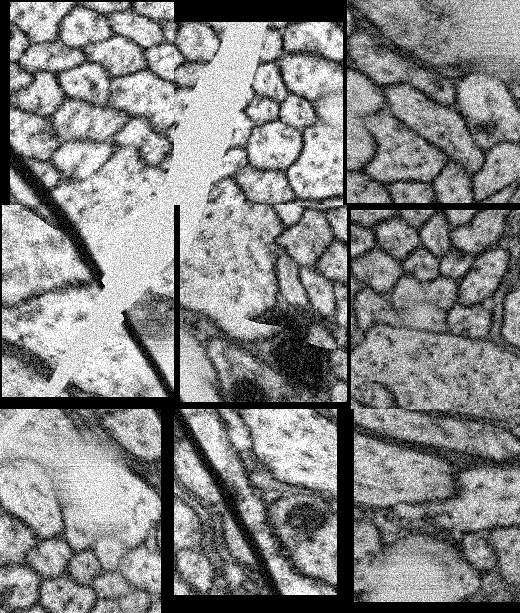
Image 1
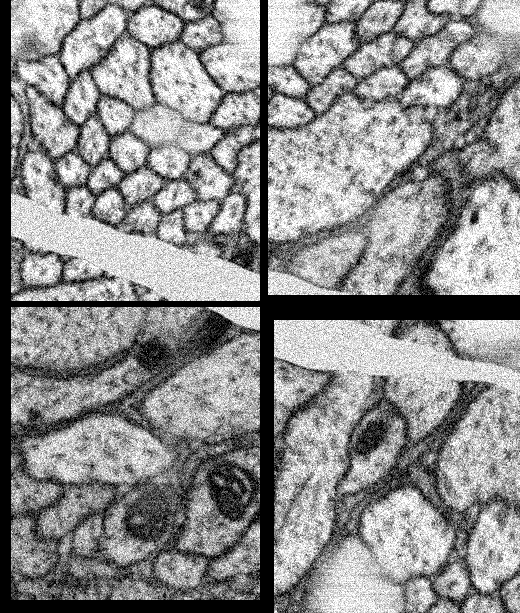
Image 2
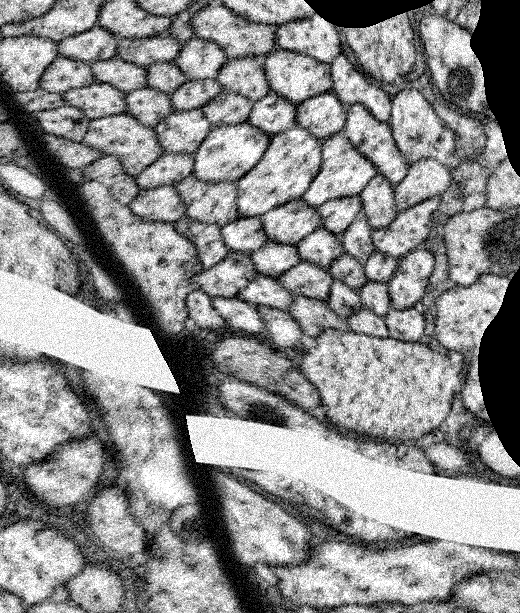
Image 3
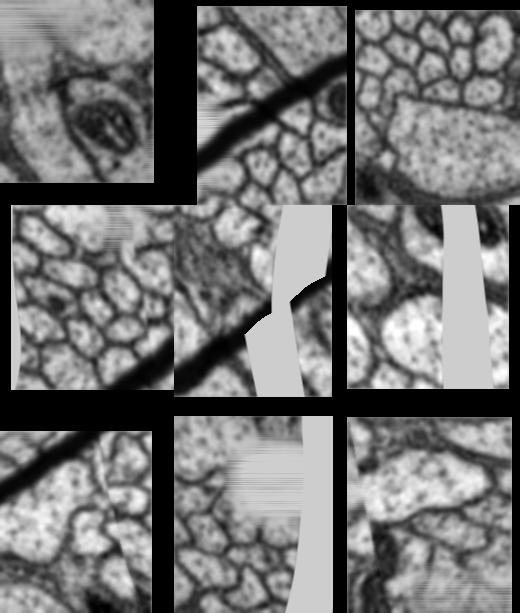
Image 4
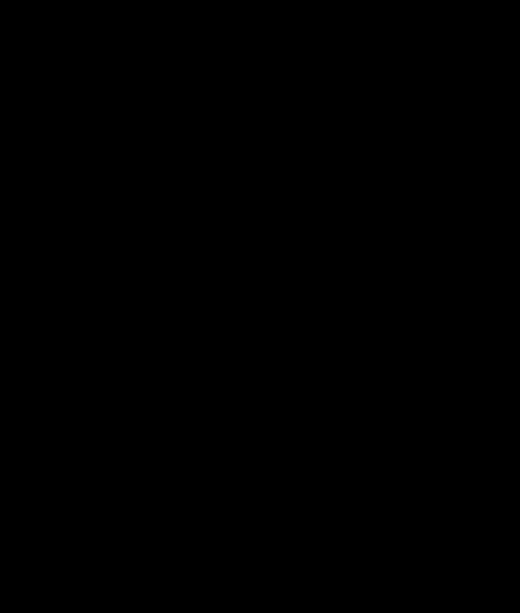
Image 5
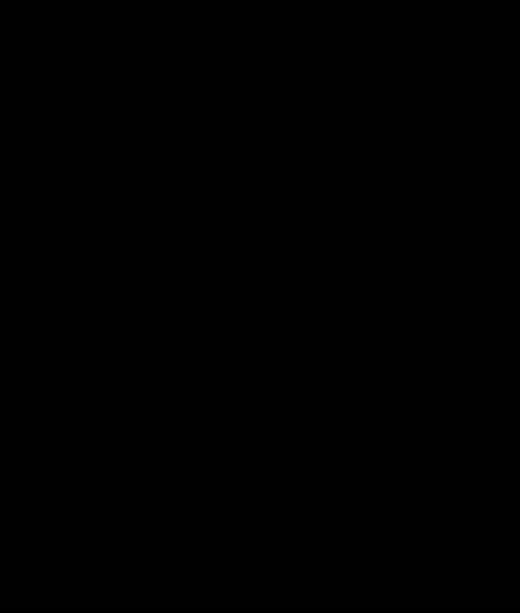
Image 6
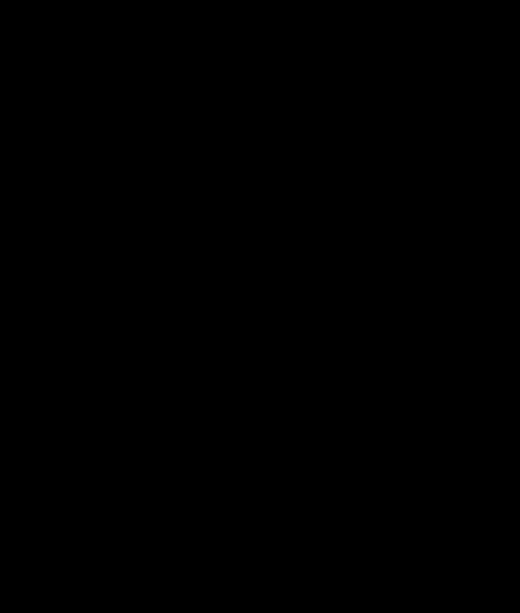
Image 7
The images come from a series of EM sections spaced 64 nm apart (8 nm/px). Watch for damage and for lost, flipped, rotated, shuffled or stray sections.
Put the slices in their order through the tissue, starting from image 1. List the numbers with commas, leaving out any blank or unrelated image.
1, 3, 2, 4

